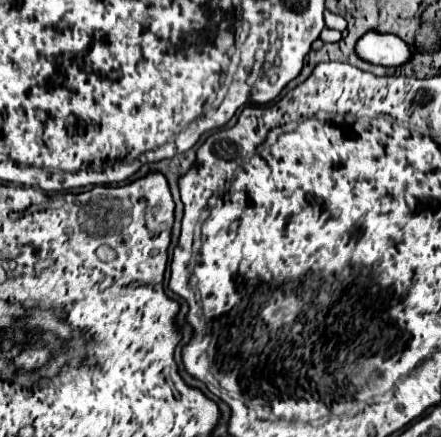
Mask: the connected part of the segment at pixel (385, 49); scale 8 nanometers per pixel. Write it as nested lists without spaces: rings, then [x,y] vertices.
[[[365,33],[357,45],[355,53],[359,59],[373,63],[373,65],[385,65],[385,67],[397,67],[403,65],[411,57],[411,49],[405,45],[403,39],[397,35],[383,35],[383,33]]]

